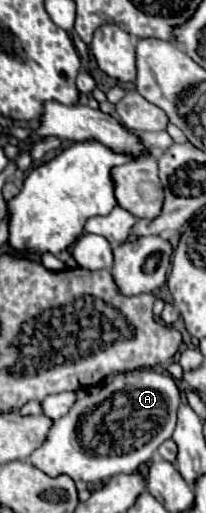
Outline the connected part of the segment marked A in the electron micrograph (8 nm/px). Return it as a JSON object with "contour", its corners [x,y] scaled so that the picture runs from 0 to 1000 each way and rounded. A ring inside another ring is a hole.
{"contour":[[[714,719],[578,727],[539,743],[500,747],[500,754],[471,766],[422,766],[403,778],[383,778],[316,813],[267,821],[267,828],[228,848],[228,860],[150,883],[141,899],[248,930],[325,922],[354,938],[490,945],[539,926],[646,922],[733,895],[752,875],[830,852],[850,836],[869,789],[879,789],[879,762],[830,731],[791,731]]]}

